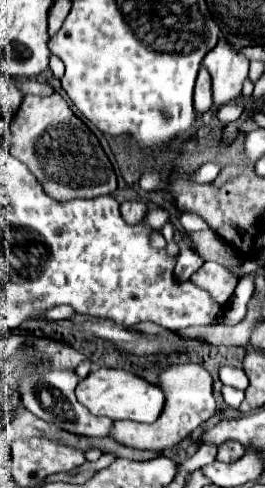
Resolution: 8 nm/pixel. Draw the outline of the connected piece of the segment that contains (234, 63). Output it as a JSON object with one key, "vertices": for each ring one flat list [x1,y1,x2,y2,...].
{"vertices":[[221,39,215,49,205,55,203,65,213,79,215,107,221,107,229,101,237,101,241,97,241,87,247,79,249,61,247,57,243,57,243,53,239,53,237,47]]}

